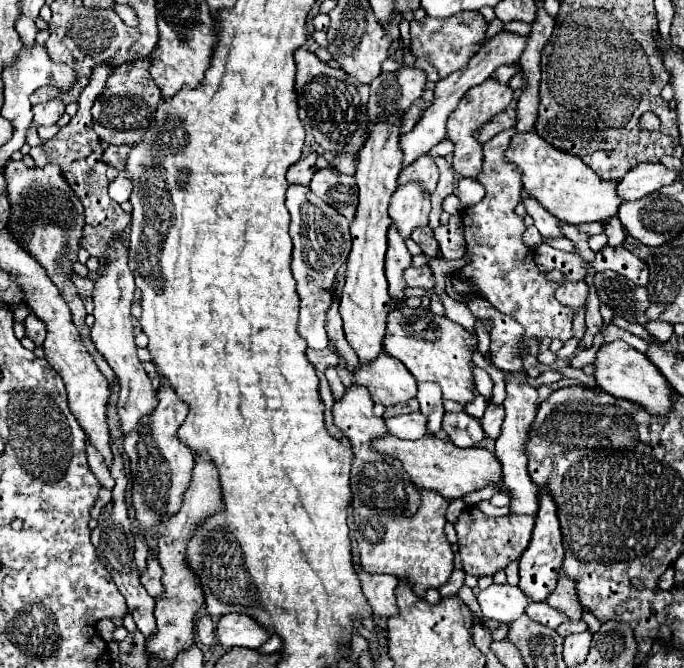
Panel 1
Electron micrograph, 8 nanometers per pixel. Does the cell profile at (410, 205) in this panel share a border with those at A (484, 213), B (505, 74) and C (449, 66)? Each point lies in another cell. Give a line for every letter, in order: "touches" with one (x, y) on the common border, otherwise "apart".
A: apart
B: apart
C: apart

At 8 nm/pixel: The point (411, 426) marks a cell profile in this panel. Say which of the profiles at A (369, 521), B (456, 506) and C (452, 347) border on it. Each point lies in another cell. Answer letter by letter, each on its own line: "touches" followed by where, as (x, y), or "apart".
A: touches (386, 427)
B: apart
C: apart

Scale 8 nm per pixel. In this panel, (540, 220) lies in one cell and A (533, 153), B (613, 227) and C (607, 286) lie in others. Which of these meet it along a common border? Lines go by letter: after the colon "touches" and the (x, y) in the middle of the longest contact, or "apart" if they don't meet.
A: touches (541, 204)
B: apart
C: apart

